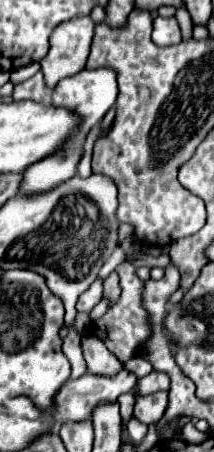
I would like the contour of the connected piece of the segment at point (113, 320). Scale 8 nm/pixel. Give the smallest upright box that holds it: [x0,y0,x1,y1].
[93,262,153,364]

